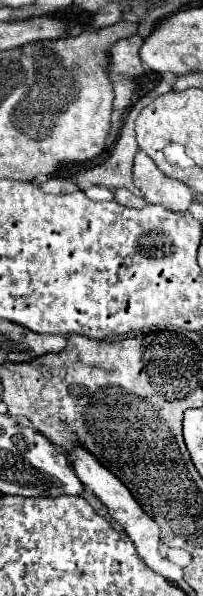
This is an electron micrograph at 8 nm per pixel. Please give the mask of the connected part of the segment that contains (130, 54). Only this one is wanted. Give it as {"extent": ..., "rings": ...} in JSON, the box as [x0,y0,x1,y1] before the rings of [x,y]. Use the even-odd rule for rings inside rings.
{"extent":[109,35,145,77],"rings":[[[131,35],[127,39],[119,39],[111,47],[111,65],[109,65],[109,69],[115,71],[115,73],[127,73],[129,77],[143,75],[145,69],[141,67],[141,59],[139,59],[141,45],[143,45],[141,35]]]}

